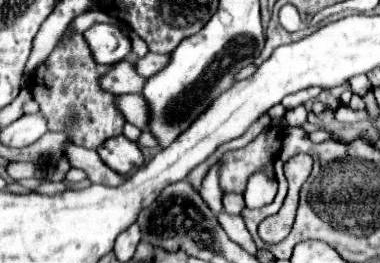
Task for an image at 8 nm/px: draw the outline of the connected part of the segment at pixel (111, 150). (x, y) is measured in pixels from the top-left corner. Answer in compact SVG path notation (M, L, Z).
M124 135L110 137L104 145L100 145L98 155L110 169L116 169L116 173L120 175L128 175L130 171L144 165L144 155L140 147Z

